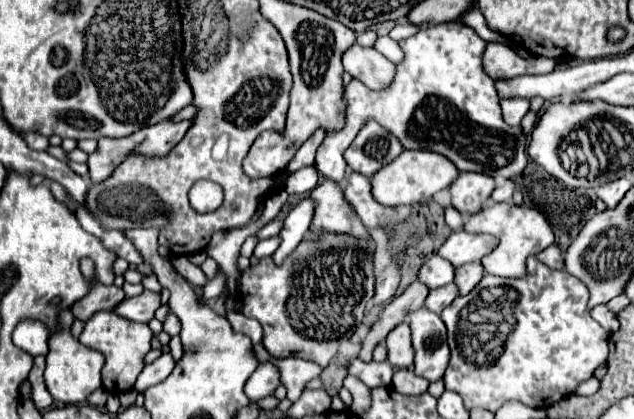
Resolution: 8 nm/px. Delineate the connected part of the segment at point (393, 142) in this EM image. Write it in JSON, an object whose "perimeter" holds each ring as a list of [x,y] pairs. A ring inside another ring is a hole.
{"perimeter":[[[370,119],[360,129],[354,143],[346,149],[344,159],[352,171],[372,177],[384,165],[392,163],[402,153],[402,149],[402,143],[398,143],[398,139],[390,135],[390,131]]]}

